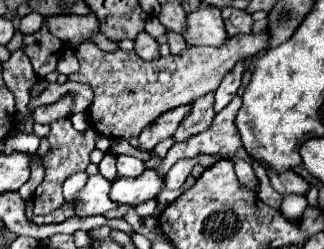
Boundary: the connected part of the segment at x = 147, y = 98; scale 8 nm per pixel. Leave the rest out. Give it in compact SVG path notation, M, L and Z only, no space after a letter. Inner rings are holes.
M266 31L260 35L236 35L220 47L186 47L180 55L158 57L152 61L140 59L134 51L116 49L106 53L88 41L76 49L80 71L70 79L88 83L94 91L94 101L88 107L88 117L92 117L94 131L108 139L132 139L138 137L142 129L162 113L188 105L208 91L216 91L222 77L240 59L250 59L264 49L268 49Z

